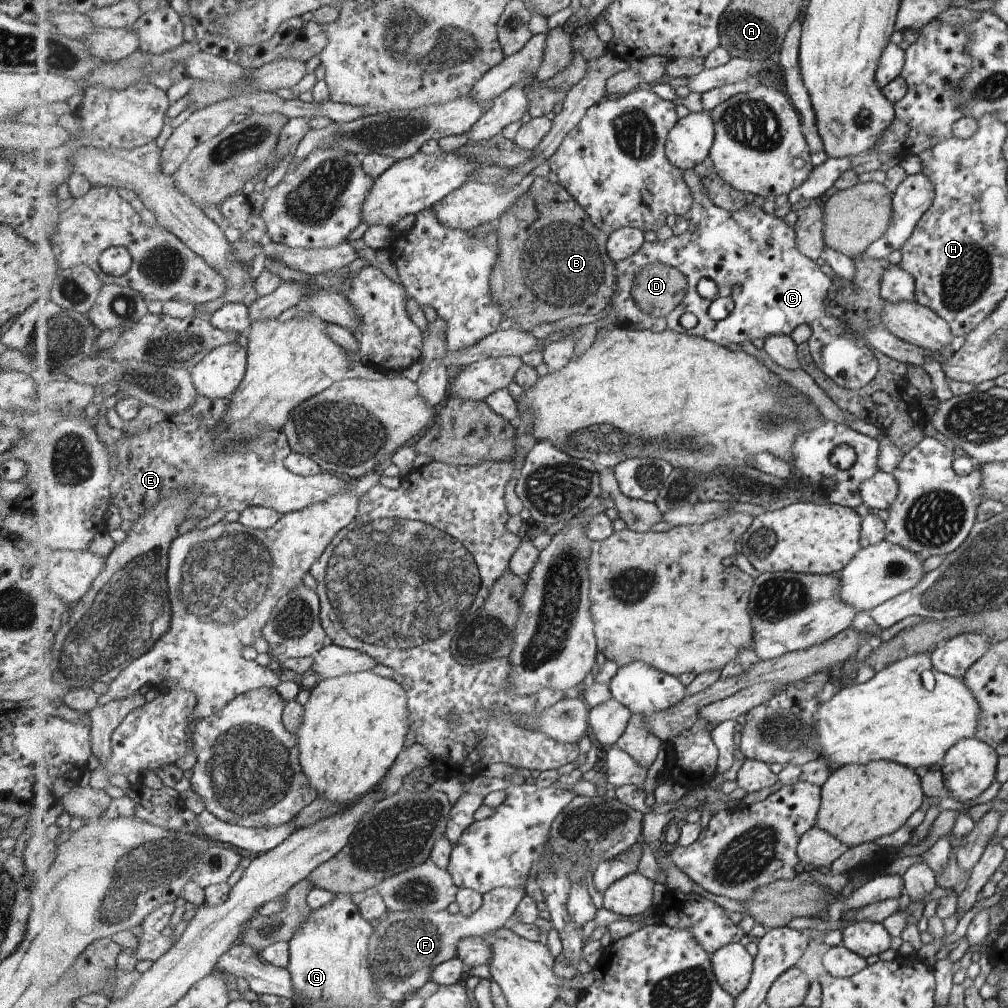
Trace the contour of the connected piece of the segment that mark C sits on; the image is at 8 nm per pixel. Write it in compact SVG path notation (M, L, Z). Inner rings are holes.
M708 193L708 197L701 202L693 202L690 210L689 230L685 234L675 235L666 240L657 240L647 242L641 247L641 250L624 261L617 263L618 268L618 290L617 298L612 304L616 312L615 322L620 326L625 326L633 330L651 330L661 333L665 330L685 332L681 326L681 316L685 312L691 312L698 318L697 328L691 330L691 336L705 336L707 340L713 340L720 346L731 346L731 344L743 344L743 342L753 342L757 338L765 340L767 336L790 335L793 330L801 324L813 324L817 318L828 313L827 294L835 285L835 280L821 270L821 266L816 261L811 260L801 250L797 248L797 235L794 225L789 226L782 218L777 218L775 214L765 212L761 206L751 206L749 210L740 210L729 212L724 208L719 208L718 204ZM653 260L662 261L665 265L675 268L683 274L688 283L688 292L681 303L675 309L664 317L651 318L639 306L635 304L631 296L631 288L625 288L625 272L635 274L640 272L641 268ZM701 278L710 278L718 287L716 297L730 297L734 302L734 310L723 320L713 320L709 316L709 305L713 299L704 298L697 292L697 284Z

